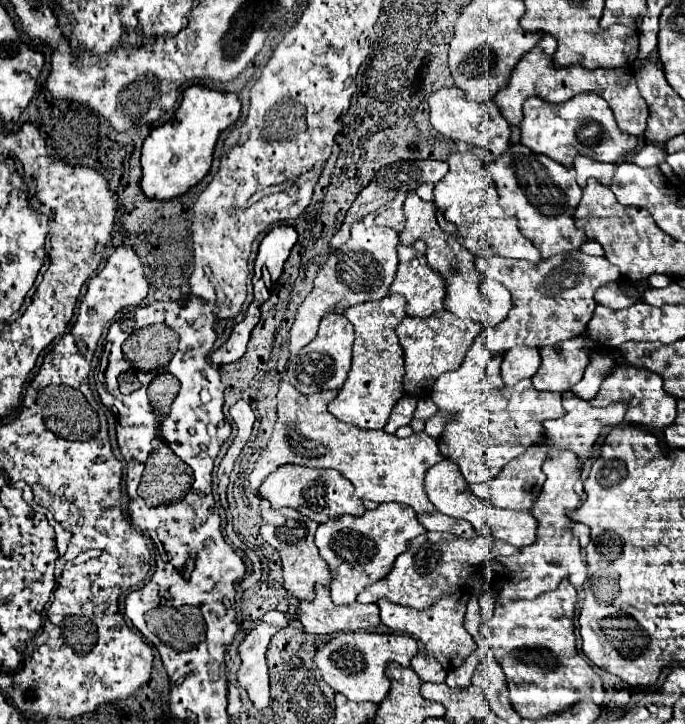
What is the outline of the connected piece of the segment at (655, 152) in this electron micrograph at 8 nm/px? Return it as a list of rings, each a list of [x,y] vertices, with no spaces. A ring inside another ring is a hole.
[[[648,143],[638,153],[634,153],[632,157],[626,157],[626,161],[632,161],[632,163],[636,163],[640,167],[652,167],[652,165],[660,165],[664,161],[664,157],[666,155],[658,145]]]

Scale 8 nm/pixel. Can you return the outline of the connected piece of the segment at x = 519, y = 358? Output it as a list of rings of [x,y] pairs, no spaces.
[[[516,345],[502,357],[500,375],[506,385],[518,383],[520,379],[530,379],[540,367],[540,353],[536,347]]]

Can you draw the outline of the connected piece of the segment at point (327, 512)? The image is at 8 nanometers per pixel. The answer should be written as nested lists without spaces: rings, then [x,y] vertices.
[[[282,465],[278,467],[270,477],[266,477],[258,489],[260,497],[266,499],[272,507],[282,509],[282,507],[292,507],[306,517],[314,517],[316,523],[326,523],[330,519],[342,517],[342,515],[354,515],[360,517],[364,515],[364,505],[356,497],[362,495],[360,489],[356,489],[348,479],[344,479],[338,471],[334,469],[308,469],[300,465]]]

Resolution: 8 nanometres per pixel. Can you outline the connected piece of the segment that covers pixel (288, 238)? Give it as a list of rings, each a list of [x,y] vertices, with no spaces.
[[[284,225],[274,227],[260,243],[258,257],[256,257],[256,271],[260,273],[262,267],[266,267],[272,279],[278,279],[282,275],[284,261],[288,259],[288,253],[294,247],[296,239],[298,233],[294,227],[284,227]]]

